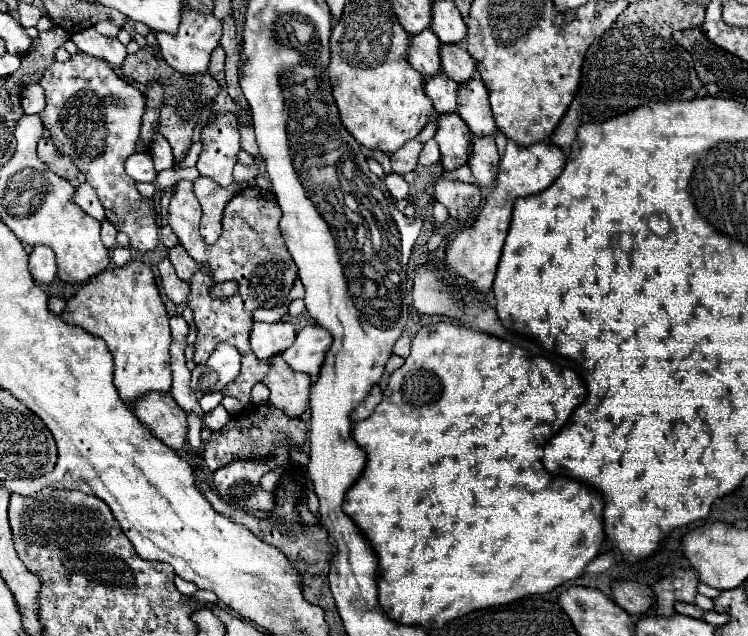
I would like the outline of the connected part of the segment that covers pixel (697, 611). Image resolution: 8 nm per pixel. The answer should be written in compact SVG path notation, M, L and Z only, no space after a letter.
M679 602L679 604L675 604L675 612L683 614L683 616L697 618L697 620L705 620L705 610L701 610L701 608L699 608L699 606L695 606L695 604L685 604L685 602Z

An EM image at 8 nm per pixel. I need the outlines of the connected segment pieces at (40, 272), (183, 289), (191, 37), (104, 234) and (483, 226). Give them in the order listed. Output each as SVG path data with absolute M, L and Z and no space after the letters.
M35 246L35 250L29 254L29 272L35 282L53 282L57 276L57 262L49 246Z
M163 258L159 264L159 272L161 272L161 284L163 290L167 294L169 300L173 300L175 304L189 304L189 294L191 294L191 284L181 280L175 274L175 268L171 268L171 260Z
M183 6L181 24L179 24L177 34L167 34L167 32L157 34L157 42L161 48L163 60L181 74L205 72L209 66L209 56L211 56L213 48L219 46L219 40L221 40L221 22L213 16L213 12L189 10L187 6Z
M103 220L101 222L101 242L107 250L111 250L115 246L115 236L117 236L117 230L115 226L109 222L109 220Z
M509 140L507 150L501 156L495 186L493 186L491 194L487 196L487 202L485 202L481 214L477 216L473 226L463 228L455 236L455 240L447 244L445 262L451 268L451 272L457 276L463 276L479 292L487 292L495 278L495 270L497 270L501 248L503 248L503 242L505 242L505 236L509 230L515 198L543 192L545 188L549 188L555 182L555 178L561 176L563 168L565 168L565 154L559 146L555 146L551 142L535 142L527 148L523 148L523 146L515 144L513 140Z

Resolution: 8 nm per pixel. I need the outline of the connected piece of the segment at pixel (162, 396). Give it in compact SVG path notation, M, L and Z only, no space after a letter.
M149 392L147 396L141 396L133 404L133 414L143 420L145 426L151 428L151 432L171 446L177 452L183 452L185 448L185 434L187 434L187 420L185 412L175 404L175 400L165 392Z

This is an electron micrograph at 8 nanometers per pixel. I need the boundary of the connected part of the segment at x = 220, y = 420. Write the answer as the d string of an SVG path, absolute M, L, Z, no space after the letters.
M219 404L215 410L207 412L205 418L203 418L205 426L207 426L211 431L220 430L229 422L229 412Z

